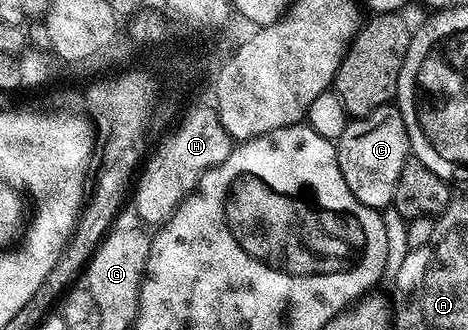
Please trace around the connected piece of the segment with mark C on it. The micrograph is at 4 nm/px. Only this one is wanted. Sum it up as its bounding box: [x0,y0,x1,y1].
[336,105,410,209]

